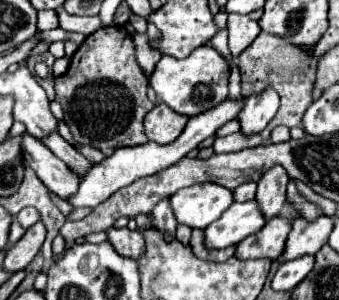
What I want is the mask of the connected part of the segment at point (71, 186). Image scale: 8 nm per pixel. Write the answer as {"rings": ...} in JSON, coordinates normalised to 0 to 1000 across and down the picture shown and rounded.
{"rings":[[[71,450],[65,470],[71,543],[106,570],[118,603],[177,663],[206,663],[230,637],[236,597],[124,477]]]}

